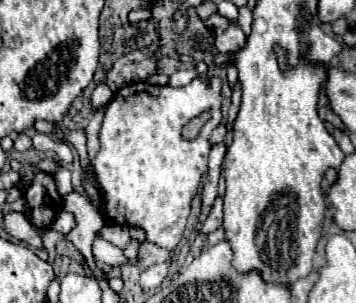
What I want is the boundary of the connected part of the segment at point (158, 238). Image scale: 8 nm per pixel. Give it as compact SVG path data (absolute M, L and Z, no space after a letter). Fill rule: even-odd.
M208 76L196 77L180 89L148 85L144 81L130 83L112 97L100 129L100 153L94 159L108 223L138 225L146 229L148 241L168 251L178 245L192 197L202 173L208 171L210 133L222 121L220 85L218 77ZM206 109L212 115L200 135L194 141L182 139L182 127Z

